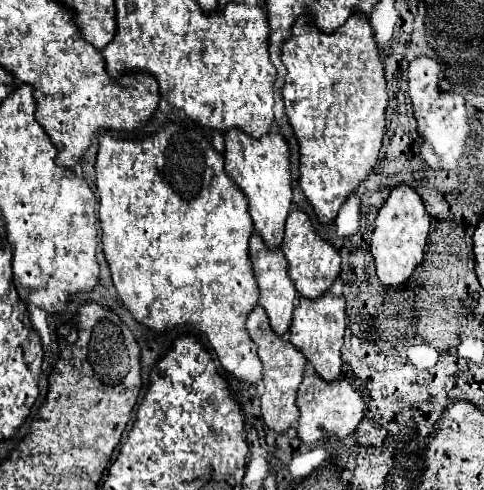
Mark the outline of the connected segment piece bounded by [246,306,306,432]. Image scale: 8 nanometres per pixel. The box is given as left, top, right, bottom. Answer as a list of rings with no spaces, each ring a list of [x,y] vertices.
[[[256,306],[250,312],[246,328],[250,332],[252,342],[258,344],[258,356],[264,366],[264,380],[262,380],[264,382],[264,394],[262,394],[264,424],[268,428],[272,428],[274,432],[286,432],[292,424],[296,424],[298,414],[300,414],[296,408],[296,390],[298,390],[304,370],[306,370],[306,358],[302,354],[298,354],[298,350],[294,350],[294,346],[288,340],[276,336],[270,330],[268,316],[264,314],[264,310],[260,306]]]

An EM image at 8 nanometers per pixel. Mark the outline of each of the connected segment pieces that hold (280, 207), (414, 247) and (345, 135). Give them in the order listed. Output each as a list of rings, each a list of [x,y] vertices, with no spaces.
[[[230,130],[226,140],[226,174],[248,198],[248,212],[254,222],[254,232],[264,238],[266,248],[280,248],[284,236],[284,222],[292,210],[292,176],[290,176],[290,152],[280,134],[266,134],[260,140],[250,138],[242,130]]]
[[[406,184],[392,188],[386,204],[380,208],[376,216],[376,228],[370,242],[370,252],[376,264],[376,276],[384,286],[400,286],[412,276],[416,266],[422,262],[428,228],[430,216],[426,214],[416,190]]]
[[[354,14],[346,20],[344,26],[340,26],[334,34],[324,34],[320,32],[318,28],[314,28],[310,24],[310,18],[308,16],[300,16],[296,20],[296,24],[292,26],[292,36],[282,44],[282,64],[286,66],[286,80],[284,80],[284,86],[282,86],[282,98],[284,98],[284,110],[286,110],[286,116],[288,116],[288,122],[294,130],[294,136],[298,140],[298,146],[300,146],[300,188],[304,192],[304,196],[308,198],[308,202],[312,204],[320,224],[332,224],[342,208],[342,204],[348,200],[350,194],[356,192],[356,188],[360,186],[362,180],[368,178],[368,174],[372,172],[376,160],[378,160],[378,152],[380,152],[380,146],[382,146],[382,136],[384,136],[384,110],[388,106],[388,94],[386,94],[386,78],[384,78],[384,66],[382,66],[382,60],[380,60],[380,52],[374,44],[374,34],[370,30],[370,24],[368,24],[368,18],[366,16],[360,16],[360,14]]]

